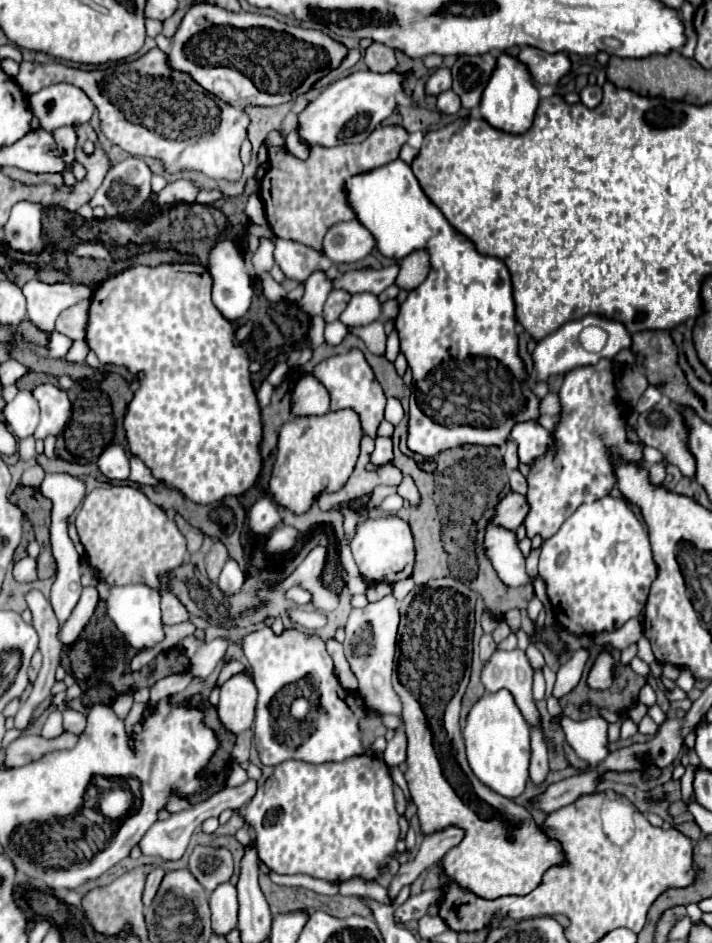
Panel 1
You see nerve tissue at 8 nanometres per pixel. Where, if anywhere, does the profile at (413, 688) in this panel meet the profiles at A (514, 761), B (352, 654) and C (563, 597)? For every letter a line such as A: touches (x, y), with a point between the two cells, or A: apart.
A: touches (475, 774)
B: touches (394, 661)
C: apart

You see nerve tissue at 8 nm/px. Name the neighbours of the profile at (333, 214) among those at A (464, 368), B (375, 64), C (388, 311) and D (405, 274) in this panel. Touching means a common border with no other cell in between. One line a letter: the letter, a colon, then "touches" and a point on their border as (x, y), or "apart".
A: touches (358, 174)
B: apart
C: apart
D: apart

